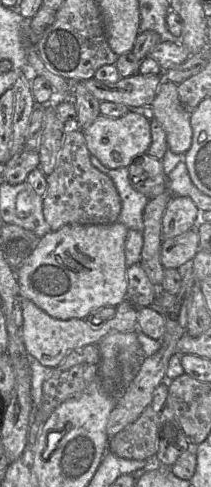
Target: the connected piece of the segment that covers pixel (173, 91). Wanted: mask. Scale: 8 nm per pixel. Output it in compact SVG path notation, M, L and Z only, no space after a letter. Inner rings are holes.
M164 80L152 102L155 119L167 135L169 149L179 155L185 154L192 145L193 130L190 112L182 105L178 85Z

